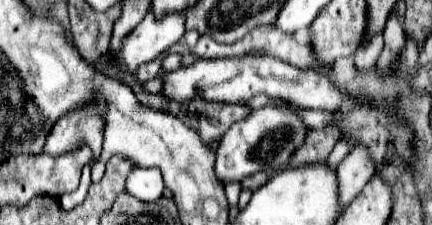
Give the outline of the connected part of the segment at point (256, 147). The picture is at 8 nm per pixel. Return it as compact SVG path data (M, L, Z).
M262 107L258 111L252 111L246 119L234 123L226 135L220 139L220 145L216 149L216 177L222 185L226 183L240 183L244 177L258 173L258 171L270 171L278 167L280 163L286 163L292 149L302 145L306 135L306 125L300 121L298 115L282 111L280 107Z

